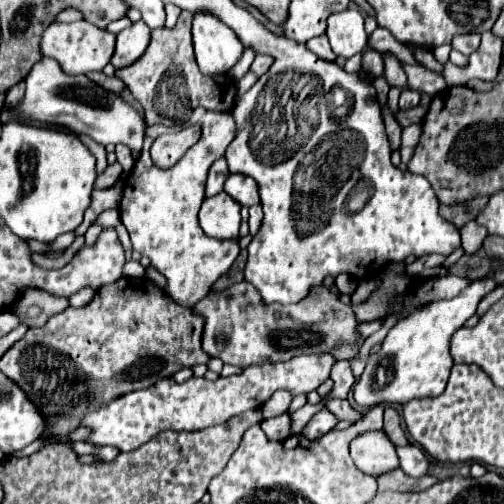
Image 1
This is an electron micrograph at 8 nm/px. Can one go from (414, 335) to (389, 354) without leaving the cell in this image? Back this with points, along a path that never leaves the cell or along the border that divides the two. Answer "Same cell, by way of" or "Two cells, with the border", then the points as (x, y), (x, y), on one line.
Same cell, by way of (407, 332)

